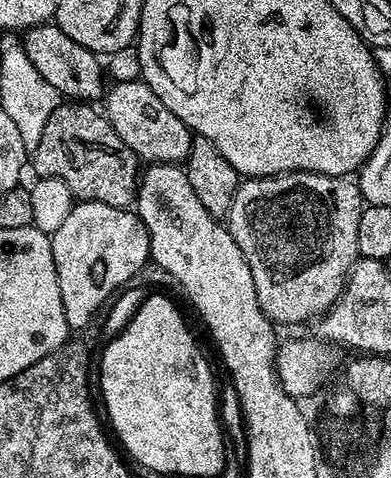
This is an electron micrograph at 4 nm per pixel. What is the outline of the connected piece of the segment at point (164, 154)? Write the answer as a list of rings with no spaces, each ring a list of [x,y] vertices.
[[[121,79],[112,87],[113,84],[104,92],[103,114],[115,129],[115,133],[119,133],[123,145],[127,145],[127,149],[131,149],[131,153],[135,153],[138,160],[149,165],[184,164],[195,138],[189,127],[183,125],[183,121],[179,121],[179,117],[175,117],[175,113],[171,113],[171,109],[167,109],[163,101],[159,101],[159,97],[155,97],[155,93],[145,84],[144,79]]]

